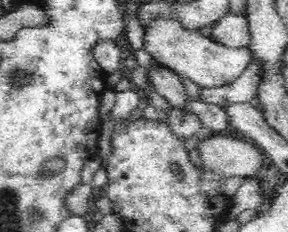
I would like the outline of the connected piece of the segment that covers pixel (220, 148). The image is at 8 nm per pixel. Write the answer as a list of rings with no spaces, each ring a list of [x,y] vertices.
[[[214,133],[213,136],[206,140],[195,142],[203,166],[214,171],[216,174],[221,174],[221,176],[254,177],[262,166],[268,164],[264,152],[260,152],[260,150],[254,146],[254,142],[247,138],[244,139],[234,137],[233,135]]]

